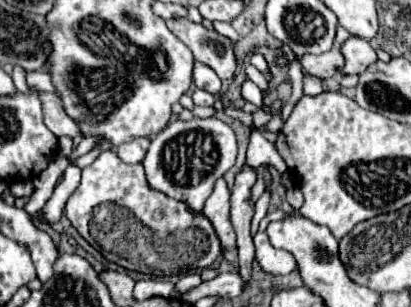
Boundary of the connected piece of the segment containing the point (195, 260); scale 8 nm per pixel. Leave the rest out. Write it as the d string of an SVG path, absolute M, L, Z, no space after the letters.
M102 152L88 168L82 168L80 186L68 198L64 214L80 236L100 250L106 260L148 276L172 276L182 272L186 274L196 268L210 268L222 254L220 238L216 236L212 222L202 212L194 212L184 202L178 202L158 190L150 190L142 164L126 164L116 152Z

